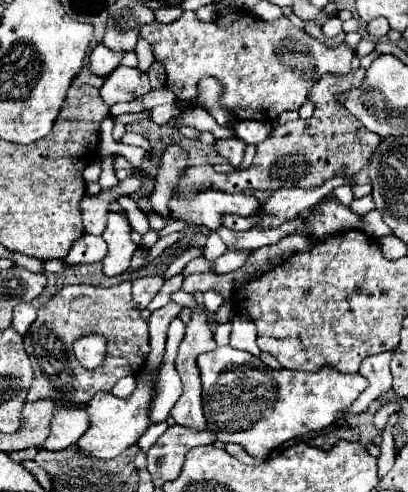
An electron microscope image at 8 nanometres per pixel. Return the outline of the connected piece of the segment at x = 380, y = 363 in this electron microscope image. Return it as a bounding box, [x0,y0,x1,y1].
[346,353,392,413]

